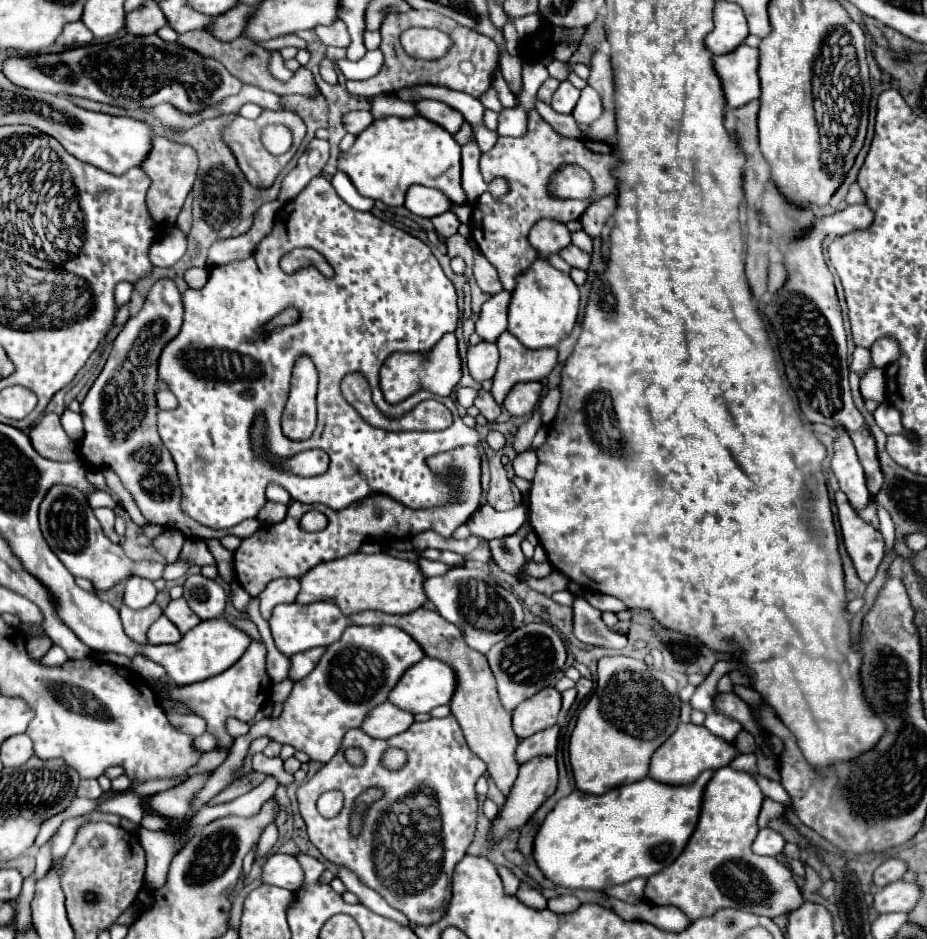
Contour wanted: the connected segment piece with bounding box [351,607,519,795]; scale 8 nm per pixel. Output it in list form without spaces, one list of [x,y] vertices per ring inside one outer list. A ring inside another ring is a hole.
[[[419,607],[405,615],[387,615],[381,611],[365,611],[351,617],[351,623],[355,625],[395,625],[403,631],[407,631],[425,651],[427,657],[437,659],[441,663],[447,663],[457,677],[457,687],[451,697],[451,715],[457,719],[457,723],[463,729],[463,735],[467,739],[467,745],[473,753],[477,753],[487,763],[487,773],[495,779],[497,787],[507,795],[513,781],[517,779],[519,765],[515,761],[515,747],[519,743],[517,735],[511,729],[511,713],[507,713],[501,707],[501,699],[497,695],[495,677],[491,673],[491,667],[487,663],[487,657],[471,647],[467,647],[463,633],[457,625],[445,621],[437,611]]]

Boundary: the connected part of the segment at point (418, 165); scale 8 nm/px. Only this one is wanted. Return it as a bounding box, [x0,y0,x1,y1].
[339,115,467,207]

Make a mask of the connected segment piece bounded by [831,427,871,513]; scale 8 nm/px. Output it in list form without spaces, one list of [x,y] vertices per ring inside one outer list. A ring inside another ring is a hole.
[[[835,427],[835,433],[837,437],[833,439],[835,453],[831,469],[839,481],[839,489],[847,495],[851,507],[859,513],[869,505],[871,493],[866,487],[864,470],[849,435],[845,433],[845,427]]]

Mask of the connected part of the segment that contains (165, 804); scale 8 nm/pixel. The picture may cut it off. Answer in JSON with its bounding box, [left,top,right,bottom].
[141,771,213,819]

